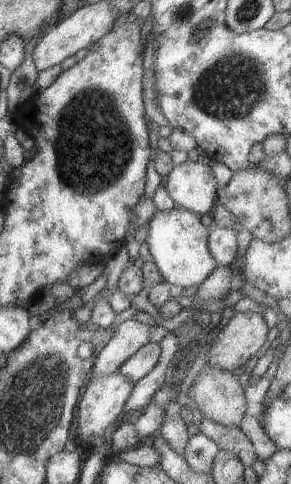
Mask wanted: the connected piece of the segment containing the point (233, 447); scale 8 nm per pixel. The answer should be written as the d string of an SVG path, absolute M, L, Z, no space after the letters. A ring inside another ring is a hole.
M203 418L200 430L208 438L212 438L218 444L219 449L234 452L245 467L253 466L257 459L256 452L248 435L244 434L240 427L224 426L223 424L216 424L208 418Z

